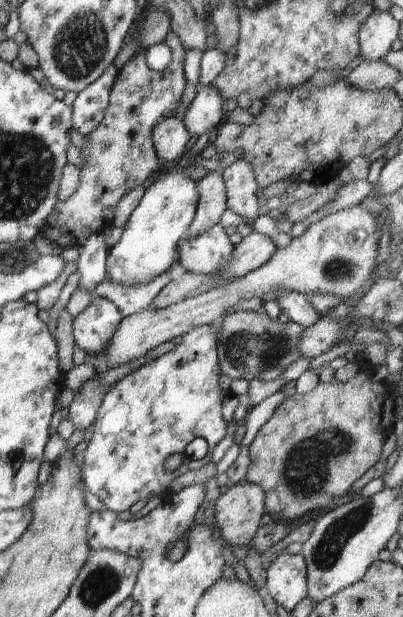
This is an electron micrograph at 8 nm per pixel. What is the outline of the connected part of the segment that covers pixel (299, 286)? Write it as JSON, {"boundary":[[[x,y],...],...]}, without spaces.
{"boundary":[[[362,203],[338,210],[318,223],[308,221],[301,236],[292,239],[285,248],[277,248],[262,267],[244,277],[230,280],[226,285],[220,285],[196,297],[183,299],[176,305],[158,311],[148,309],[122,318],[106,351],[102,355],[88,356],[86,361],[96,367],[94,372],[98,374],[125,365],[174,337],[182,337],[192,329],[214,323],[240,301],[258,299],[281,290],[291,290],[307,296],[313,292],[336,295],[344,303],[374,273],[381,231],[382,225],[378,217],[372,215],[368,208],[362,207]]]}

